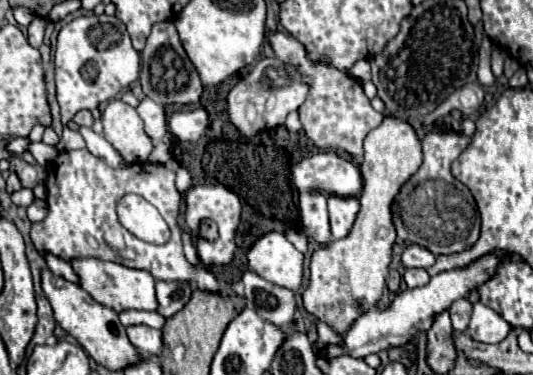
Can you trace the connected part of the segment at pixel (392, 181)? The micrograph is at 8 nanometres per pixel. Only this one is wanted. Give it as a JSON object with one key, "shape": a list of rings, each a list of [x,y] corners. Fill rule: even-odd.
{"shape":[[[385,117],[383,123],[367,135],[365,159],[361,163],[361,211],[357,213],[353,229],[347,237],[331,241],[311,255],[309,285],[303,291],[303,307],[339,335],[365,313],[363,297],[369,297],[369,309],[375,309],[383,295],[389,277],[393,243],[397,237],[391,213],[393,199],[397,197],[397,191],[401,191],[401,187],[411,179],[411,175],[417,173],[419,167],[421,143],[409,123],[395,117]]]}

